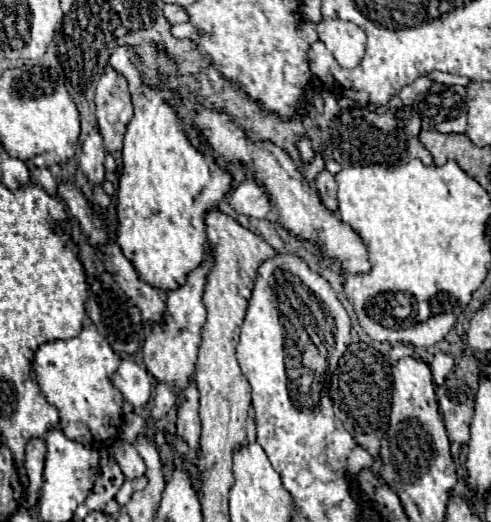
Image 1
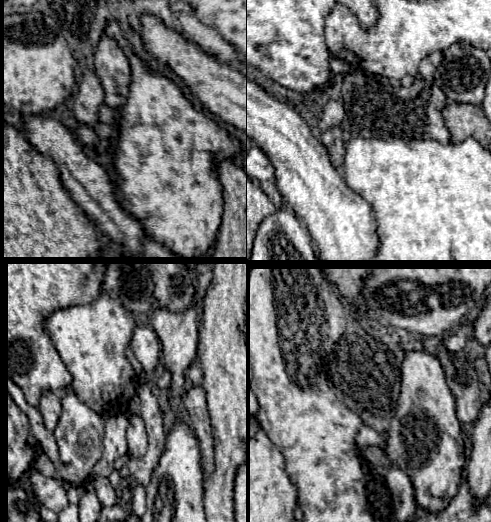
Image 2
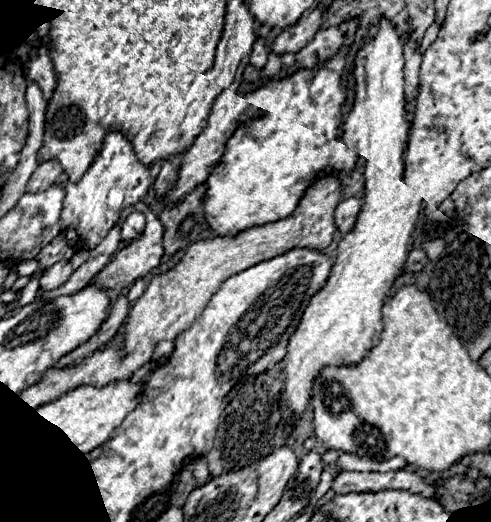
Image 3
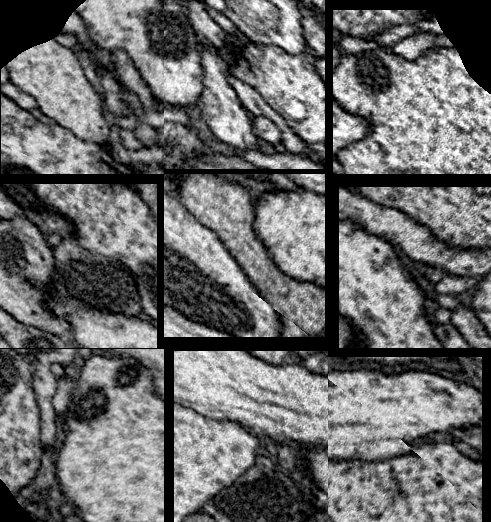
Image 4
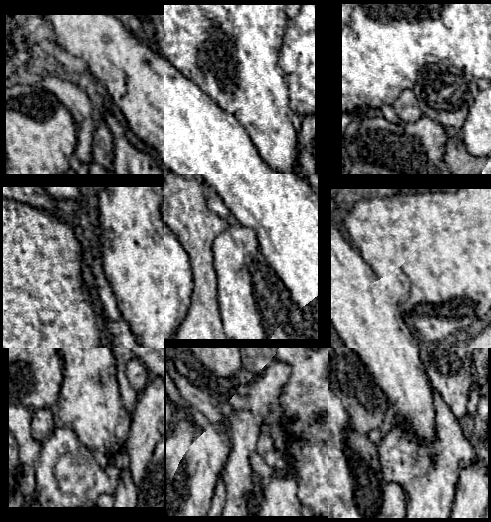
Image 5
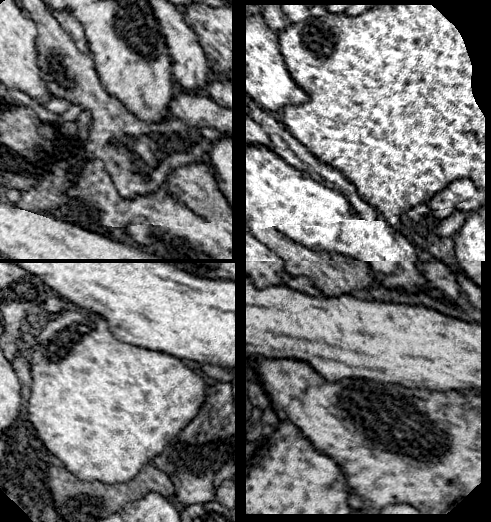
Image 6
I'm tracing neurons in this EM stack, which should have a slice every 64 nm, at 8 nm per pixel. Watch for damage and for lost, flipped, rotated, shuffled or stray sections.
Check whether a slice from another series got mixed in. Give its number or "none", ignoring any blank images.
none

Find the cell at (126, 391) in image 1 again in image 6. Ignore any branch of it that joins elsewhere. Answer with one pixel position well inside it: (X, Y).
(224, 92)

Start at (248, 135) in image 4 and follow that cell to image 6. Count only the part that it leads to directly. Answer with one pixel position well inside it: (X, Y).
(189, 64)

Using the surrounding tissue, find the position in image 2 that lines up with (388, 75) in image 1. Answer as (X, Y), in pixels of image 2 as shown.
(409, 45)

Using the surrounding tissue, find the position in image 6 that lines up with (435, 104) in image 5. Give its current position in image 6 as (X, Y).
(207, 513)

